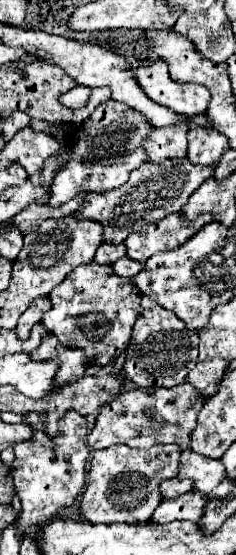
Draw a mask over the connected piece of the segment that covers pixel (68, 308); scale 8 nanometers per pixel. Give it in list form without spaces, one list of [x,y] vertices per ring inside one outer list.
[[[90,262],[86,266],[78,266],[76,270],[72,270],[64,278],[64,282],[50,292],[48,298],[50,298],[54,308],[44,314],[42,324],[62,342],[62,346],[84,350],[86,366],[106,366],[112,360],[116,360],[126,350],[126,346],[130,342],[132,326],[134,326],[134,322],[142,310],[140,294],[136,290],[134,282],[130,278],[116,276],[112,272],[112,266],[98,266],[96,262]]]

